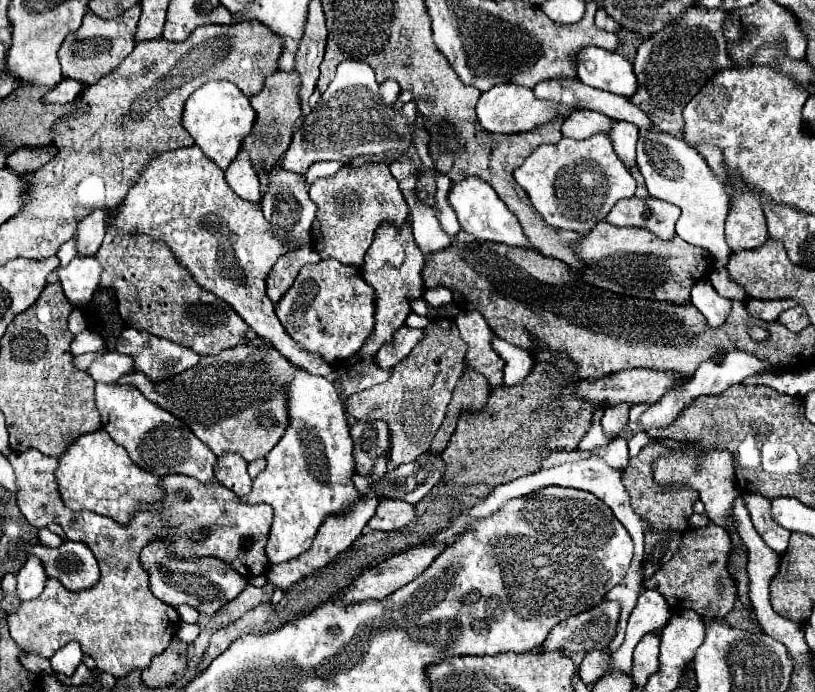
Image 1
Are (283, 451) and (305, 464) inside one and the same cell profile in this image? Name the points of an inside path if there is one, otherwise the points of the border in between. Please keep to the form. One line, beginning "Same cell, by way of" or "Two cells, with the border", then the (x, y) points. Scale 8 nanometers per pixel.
Same cell, by way of (294, 449)

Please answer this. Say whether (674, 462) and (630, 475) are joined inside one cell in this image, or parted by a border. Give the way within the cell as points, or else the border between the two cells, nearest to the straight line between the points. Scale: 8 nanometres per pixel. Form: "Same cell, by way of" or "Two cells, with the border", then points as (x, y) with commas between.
Two cells, with the border (667, 447), (667, 454), (662, 454), (654, 460), (654, 482), (662, 488), (693, 488), (698, 492), (699, 499)

